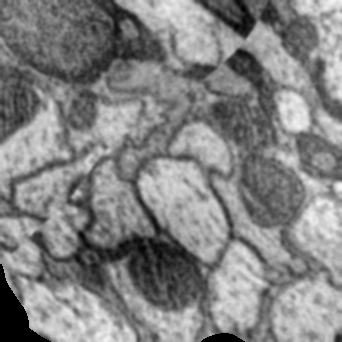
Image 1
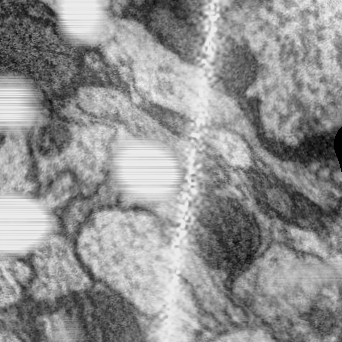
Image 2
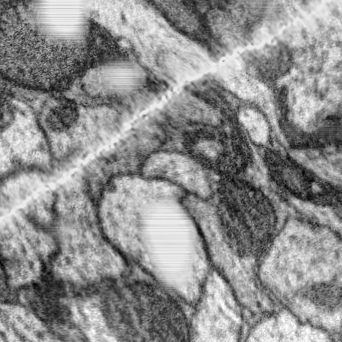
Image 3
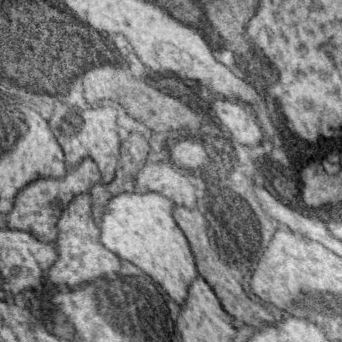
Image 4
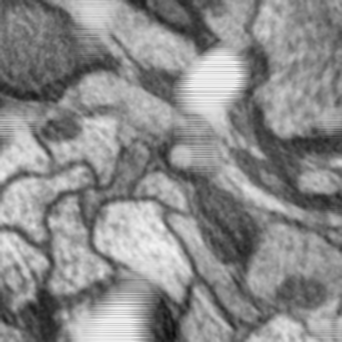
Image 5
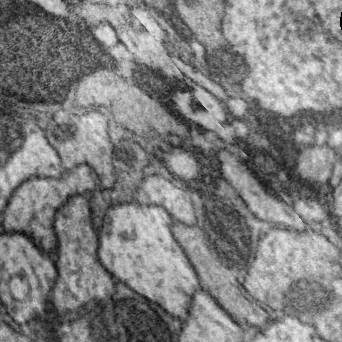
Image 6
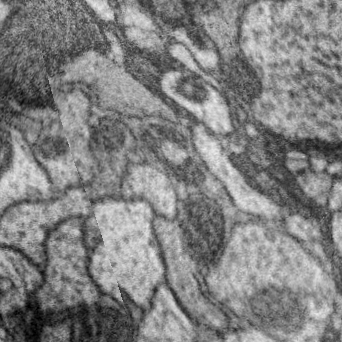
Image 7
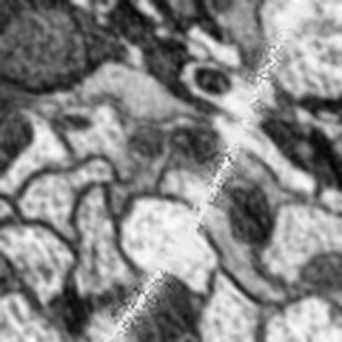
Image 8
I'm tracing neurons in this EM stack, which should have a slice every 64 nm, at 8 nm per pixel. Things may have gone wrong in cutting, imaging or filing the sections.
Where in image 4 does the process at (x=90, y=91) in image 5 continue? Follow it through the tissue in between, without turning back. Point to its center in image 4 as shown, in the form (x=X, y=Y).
(x=102, y=84)

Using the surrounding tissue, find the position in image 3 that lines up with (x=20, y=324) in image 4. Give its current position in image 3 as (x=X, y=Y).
(x=25, y=325)

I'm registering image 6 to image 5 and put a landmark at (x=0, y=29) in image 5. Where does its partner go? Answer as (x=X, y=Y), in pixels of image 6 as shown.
(x=3, y=39)

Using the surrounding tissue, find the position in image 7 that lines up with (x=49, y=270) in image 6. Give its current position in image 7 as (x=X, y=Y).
(x=35, y=275)

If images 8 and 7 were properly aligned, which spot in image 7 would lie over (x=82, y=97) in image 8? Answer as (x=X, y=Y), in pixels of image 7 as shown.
(x=60, y=81)

